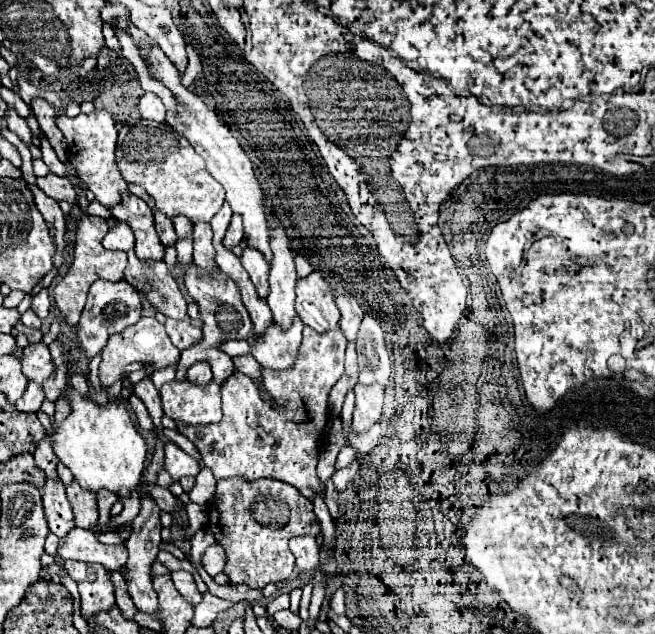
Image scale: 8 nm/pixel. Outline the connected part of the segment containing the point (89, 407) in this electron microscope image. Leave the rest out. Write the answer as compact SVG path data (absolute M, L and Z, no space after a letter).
M76 390L70 392L70 400L72 400L72 412L62 422L60 430L52 436L52 440L54 440L54 452L56 452L58 460L70 468L70 472L76 478L76 482L84 490L92 490L92 492L110 490L110 492L118 494L120 498L132 494L132 490L136 490L140 486L142 470L146 466L146 442L138 434L138 430L134 428L134 422L130 418L128 410L124 406L116 404L116 402L110 402L104 408L96 406L90 398L82 398Z

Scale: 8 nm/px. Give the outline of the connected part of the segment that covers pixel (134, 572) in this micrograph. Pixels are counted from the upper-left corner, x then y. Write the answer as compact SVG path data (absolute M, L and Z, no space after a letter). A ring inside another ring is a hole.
M142 492L142 508L140 508L140 514L136 516L136 520L132 520L132 534L126 542L126 548L128 548L128 594L130 598L134 600L136 608L140 612L146 612L146 614L156 614L158 610L158 596L152 588L152 576L150 576L150 566L152 562L156 560L156 554L158 554L158 544L160 544L160 530L162 530L162 524L160 524L160 506L156 504L156 500L152 500L152 496L148 492Z

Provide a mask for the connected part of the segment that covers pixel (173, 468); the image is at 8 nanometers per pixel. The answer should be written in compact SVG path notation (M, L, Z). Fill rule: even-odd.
M166 442L164 452L166 452L166 464L164 464L164 468L170 472L170 476L174 480L180 480L182 476L196 476L200 472L198 462L192 456L188 456L174 442Z

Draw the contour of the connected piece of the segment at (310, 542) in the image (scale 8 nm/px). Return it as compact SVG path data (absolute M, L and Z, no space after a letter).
M294 536L290 540L290 550L296 558L296 568L298 570L314 570L318 566L318 544L316 538L312 536Z

